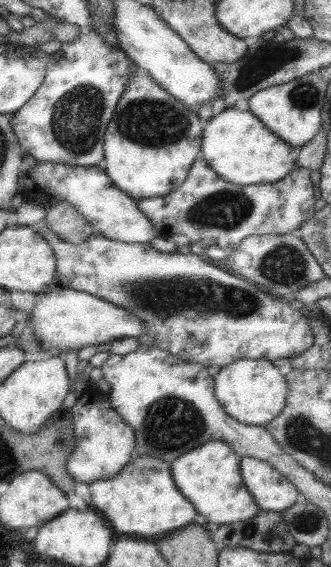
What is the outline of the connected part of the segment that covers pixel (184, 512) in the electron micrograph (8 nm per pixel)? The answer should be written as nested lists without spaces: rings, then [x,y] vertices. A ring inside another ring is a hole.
[[[137,446],[130,462],[108,480],[89,484],[92,508],[98,510],[115,534],[142,541],[160,541],[174,531],[200,520],[198,511],[180,491],[172,478],[171,463],[139,454]]]

